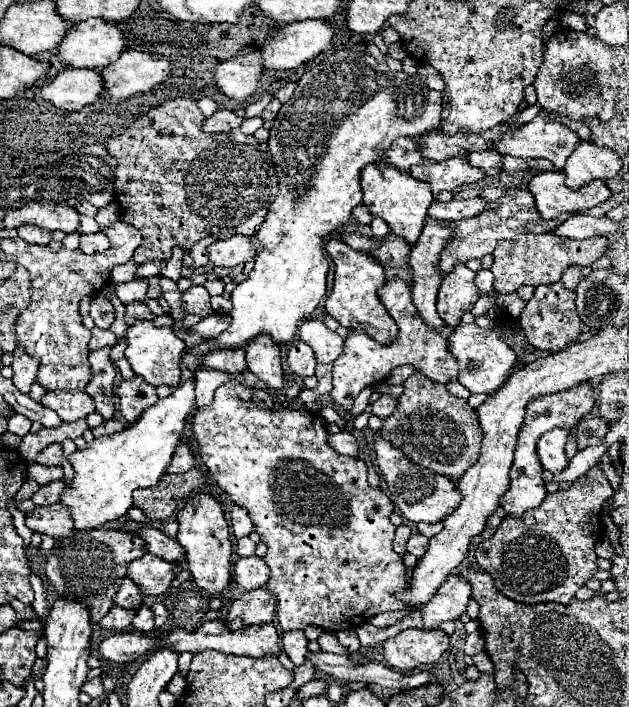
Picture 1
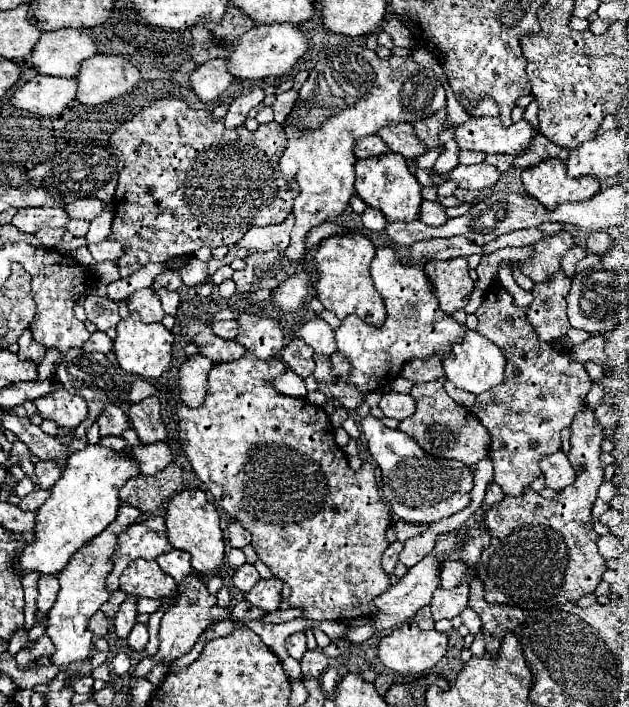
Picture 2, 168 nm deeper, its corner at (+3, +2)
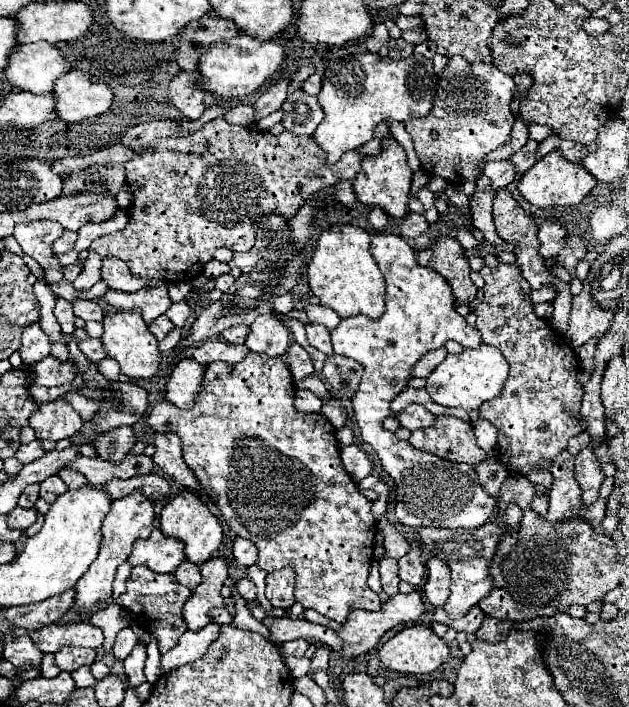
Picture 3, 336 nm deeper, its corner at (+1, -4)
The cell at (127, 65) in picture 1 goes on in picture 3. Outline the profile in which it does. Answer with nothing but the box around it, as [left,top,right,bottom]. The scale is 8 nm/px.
[53,70,113,122]

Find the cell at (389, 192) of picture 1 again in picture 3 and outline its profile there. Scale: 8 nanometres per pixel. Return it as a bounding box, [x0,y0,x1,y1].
[353,140,411,220]

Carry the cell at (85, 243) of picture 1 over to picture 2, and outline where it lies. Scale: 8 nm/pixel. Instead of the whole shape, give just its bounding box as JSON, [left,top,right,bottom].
[87,240,123,262]

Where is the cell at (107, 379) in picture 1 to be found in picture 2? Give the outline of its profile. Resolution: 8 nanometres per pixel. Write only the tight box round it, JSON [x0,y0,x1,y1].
[97,404,129,436]

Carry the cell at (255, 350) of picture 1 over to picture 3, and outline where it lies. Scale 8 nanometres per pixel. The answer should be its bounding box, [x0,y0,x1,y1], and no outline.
[245,316,289,358]

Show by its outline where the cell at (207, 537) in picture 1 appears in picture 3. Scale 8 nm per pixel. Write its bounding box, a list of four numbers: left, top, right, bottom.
[161,492,223,564]

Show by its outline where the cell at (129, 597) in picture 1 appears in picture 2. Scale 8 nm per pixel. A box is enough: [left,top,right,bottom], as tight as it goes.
[115,596,137,638]

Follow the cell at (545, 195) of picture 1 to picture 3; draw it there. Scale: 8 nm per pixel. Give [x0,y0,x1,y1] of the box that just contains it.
[517,152,597,208]

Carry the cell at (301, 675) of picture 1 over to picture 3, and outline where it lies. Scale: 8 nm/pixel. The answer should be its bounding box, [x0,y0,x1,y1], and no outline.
[309,646,329,678]

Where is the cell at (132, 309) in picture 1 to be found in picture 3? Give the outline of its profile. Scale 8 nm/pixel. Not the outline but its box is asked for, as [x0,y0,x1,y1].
[149,316,173,340]

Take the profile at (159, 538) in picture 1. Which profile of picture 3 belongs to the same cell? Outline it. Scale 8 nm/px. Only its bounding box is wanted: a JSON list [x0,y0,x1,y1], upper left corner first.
[173,560,201,590]

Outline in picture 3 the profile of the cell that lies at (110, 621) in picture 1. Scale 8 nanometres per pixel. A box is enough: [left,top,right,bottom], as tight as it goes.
[29,622,103,654]

